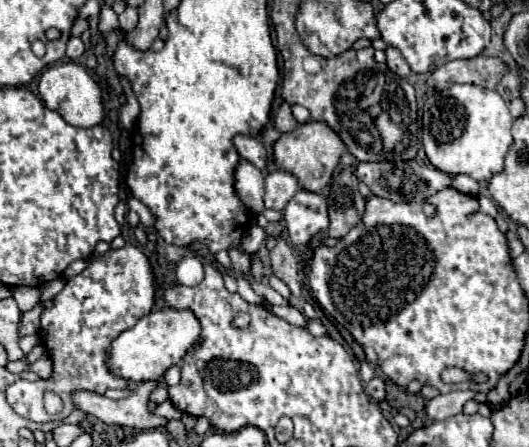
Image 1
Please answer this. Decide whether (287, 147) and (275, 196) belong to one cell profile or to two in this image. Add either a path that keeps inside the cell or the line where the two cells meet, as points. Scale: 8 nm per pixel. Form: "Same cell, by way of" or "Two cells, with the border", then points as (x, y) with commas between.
Two cells, with the border (276, 167), (282, 170), (286, 170), (286, 172), (291, 172), (292, 174), (294, 174), (294, 176), (298, 178), (298, 182), (300, 182), (301, 189)

